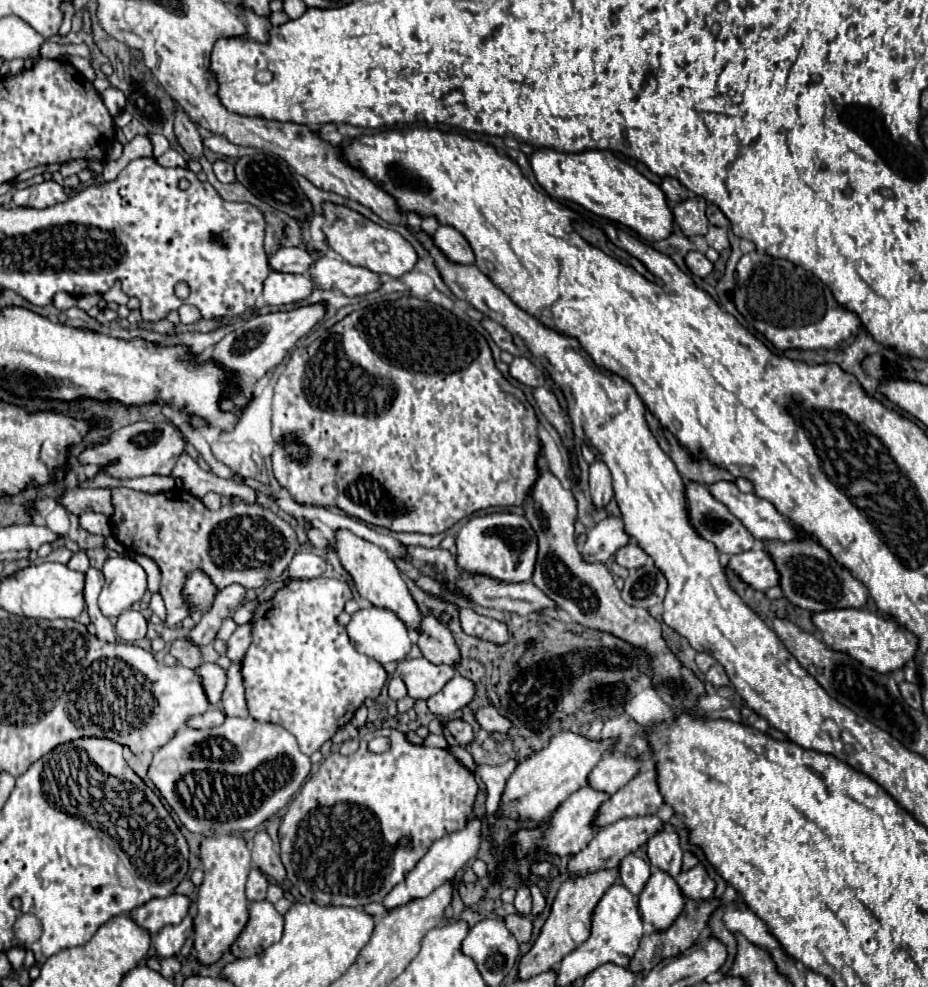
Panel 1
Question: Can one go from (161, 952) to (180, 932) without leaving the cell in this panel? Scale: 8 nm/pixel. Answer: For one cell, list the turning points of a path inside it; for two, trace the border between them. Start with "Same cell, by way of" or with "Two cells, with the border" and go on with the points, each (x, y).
Same cell, by way of (165, 933)

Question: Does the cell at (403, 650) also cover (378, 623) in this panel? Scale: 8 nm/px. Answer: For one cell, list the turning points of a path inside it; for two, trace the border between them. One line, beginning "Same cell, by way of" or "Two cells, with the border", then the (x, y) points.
Same cell, by way of (391, 638)

